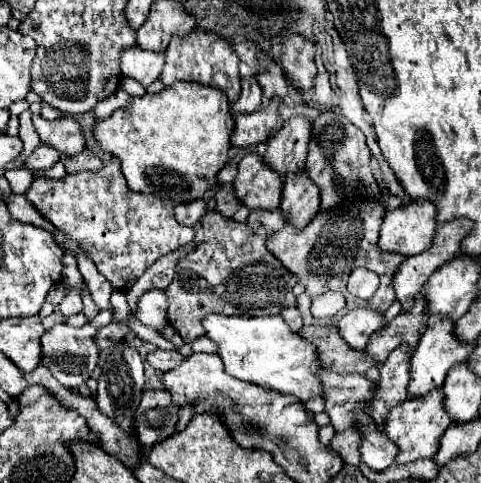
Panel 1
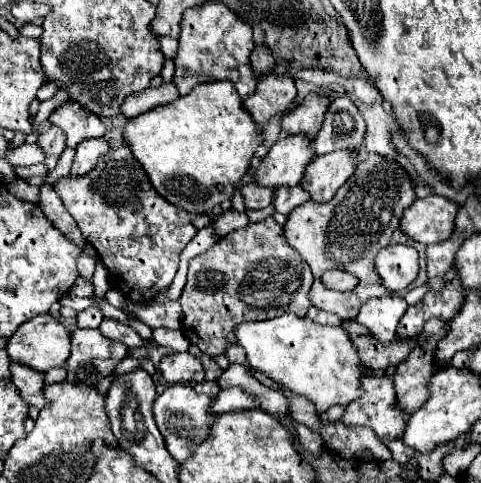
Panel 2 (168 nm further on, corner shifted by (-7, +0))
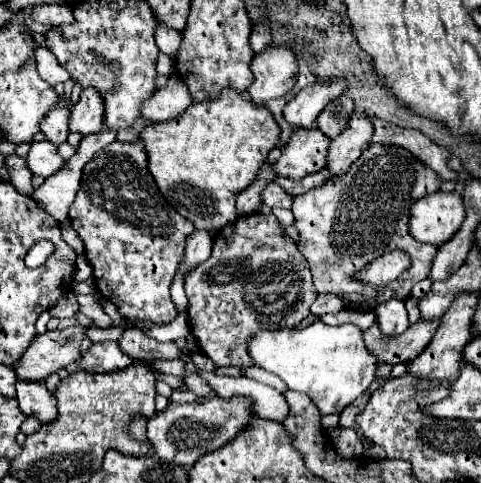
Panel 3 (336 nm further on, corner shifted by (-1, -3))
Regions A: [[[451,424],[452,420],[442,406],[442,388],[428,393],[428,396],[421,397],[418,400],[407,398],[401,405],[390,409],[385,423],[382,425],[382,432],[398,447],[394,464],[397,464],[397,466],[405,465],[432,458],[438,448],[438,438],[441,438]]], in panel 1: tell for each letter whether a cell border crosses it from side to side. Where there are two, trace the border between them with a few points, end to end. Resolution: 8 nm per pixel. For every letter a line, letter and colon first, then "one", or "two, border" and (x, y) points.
A: one

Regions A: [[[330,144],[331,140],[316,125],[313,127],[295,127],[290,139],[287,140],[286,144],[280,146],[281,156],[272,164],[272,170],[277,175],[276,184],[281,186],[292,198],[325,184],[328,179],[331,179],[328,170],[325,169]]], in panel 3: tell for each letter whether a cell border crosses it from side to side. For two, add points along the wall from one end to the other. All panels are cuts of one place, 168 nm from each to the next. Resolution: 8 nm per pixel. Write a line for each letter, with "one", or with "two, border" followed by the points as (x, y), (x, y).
A: two, border (324, 169), (309, 173), (300, 179), (290, 179), (283, 176), (277, 177)

